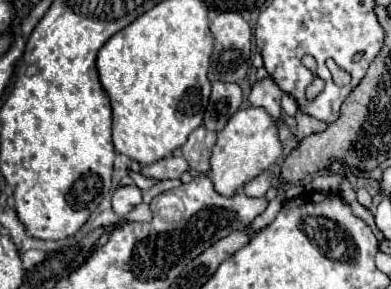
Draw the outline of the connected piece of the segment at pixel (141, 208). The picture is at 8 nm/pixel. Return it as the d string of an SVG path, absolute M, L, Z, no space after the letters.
M141 202L139 206L135 206L131 210L131 222L149 222L151 220L151 210L149 210L149 204Z

